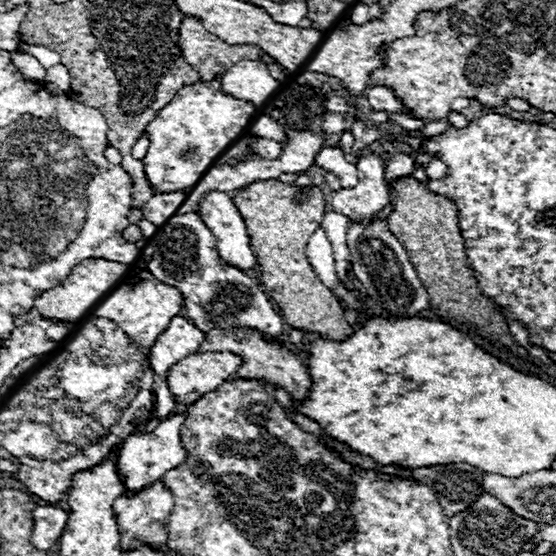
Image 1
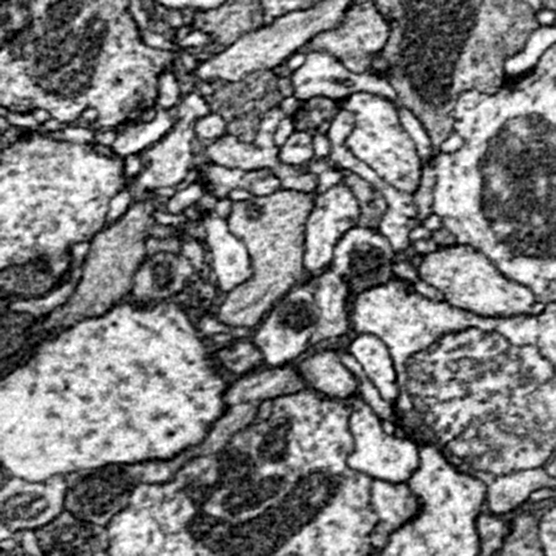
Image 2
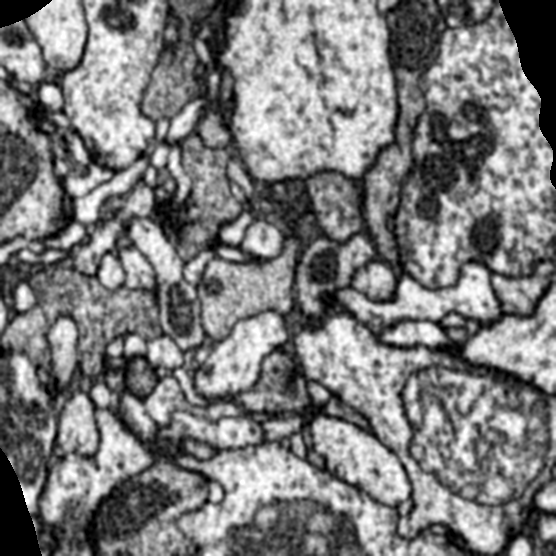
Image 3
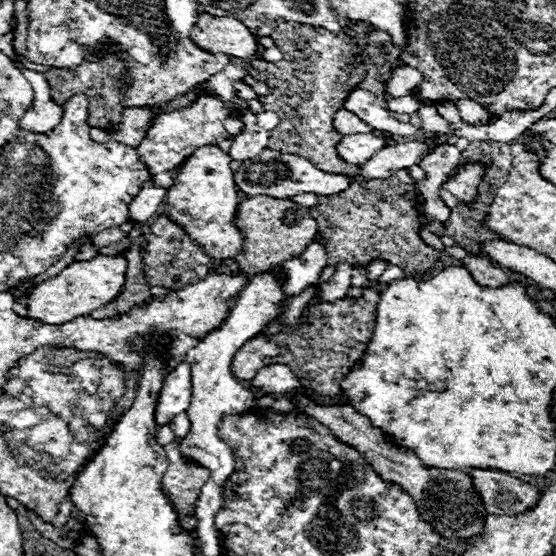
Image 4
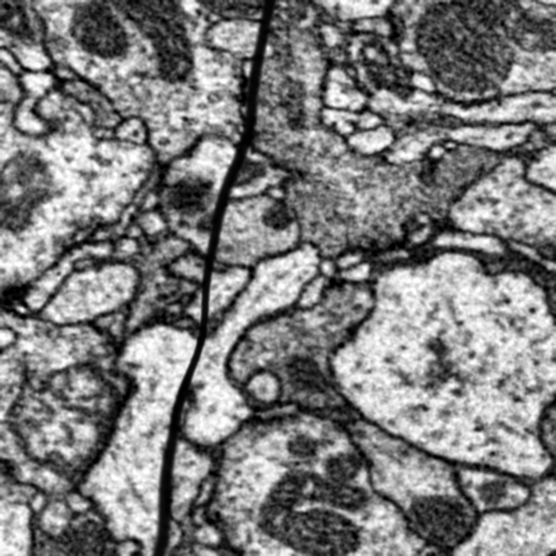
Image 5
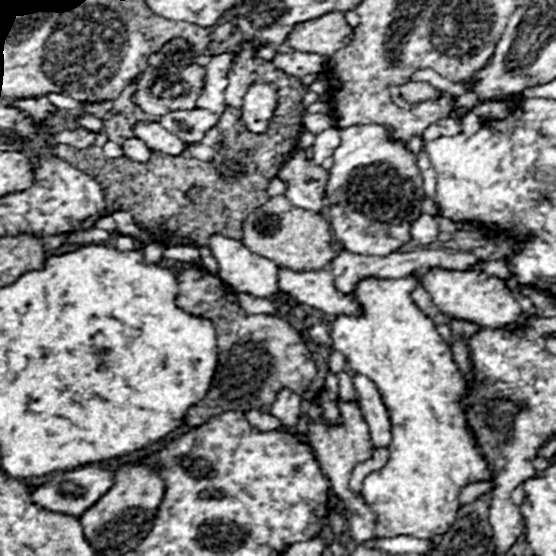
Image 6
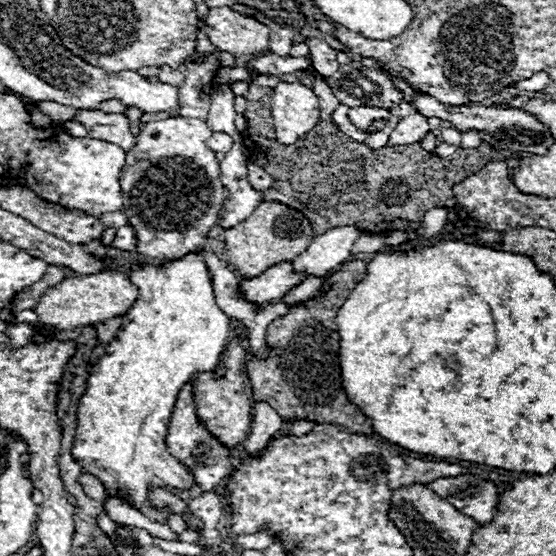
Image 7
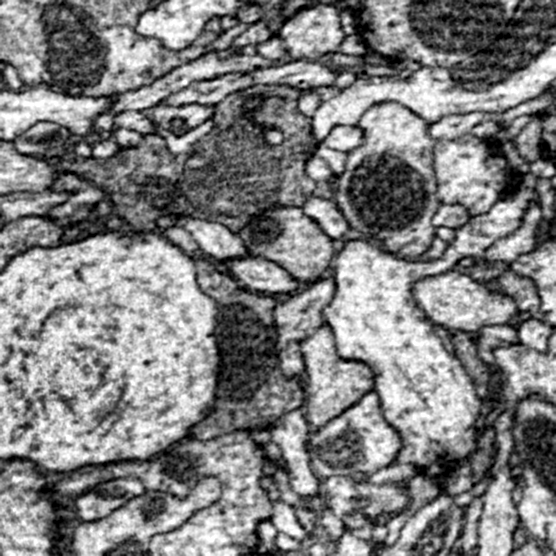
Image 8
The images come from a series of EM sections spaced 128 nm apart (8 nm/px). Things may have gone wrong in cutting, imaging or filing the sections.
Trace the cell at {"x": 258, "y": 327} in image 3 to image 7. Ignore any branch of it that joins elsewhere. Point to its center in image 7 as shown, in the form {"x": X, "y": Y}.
{"x": 172, "y": 190}

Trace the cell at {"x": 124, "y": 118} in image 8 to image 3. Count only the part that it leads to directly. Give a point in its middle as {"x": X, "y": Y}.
{"x": 139, "y": 271}

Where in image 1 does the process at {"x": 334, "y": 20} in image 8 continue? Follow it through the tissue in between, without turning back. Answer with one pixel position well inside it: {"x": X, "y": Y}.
{"x": 211, "y": 57}

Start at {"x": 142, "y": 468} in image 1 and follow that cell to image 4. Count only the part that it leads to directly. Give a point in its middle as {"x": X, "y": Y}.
{"x": 216, "y": 394}

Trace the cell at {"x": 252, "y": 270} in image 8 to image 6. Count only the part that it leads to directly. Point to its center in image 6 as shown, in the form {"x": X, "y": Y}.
{"x": 316, "y": 289}

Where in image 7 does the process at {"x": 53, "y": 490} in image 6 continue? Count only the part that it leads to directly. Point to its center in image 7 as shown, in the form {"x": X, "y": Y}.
{"x": 477, "y": 499}

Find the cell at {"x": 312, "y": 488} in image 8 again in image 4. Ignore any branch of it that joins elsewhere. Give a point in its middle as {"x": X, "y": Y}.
{"x": 275, "y": 379}

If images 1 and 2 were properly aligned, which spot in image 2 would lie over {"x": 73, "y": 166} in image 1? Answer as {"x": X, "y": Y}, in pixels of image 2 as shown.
{"x": 490, "y": 159}

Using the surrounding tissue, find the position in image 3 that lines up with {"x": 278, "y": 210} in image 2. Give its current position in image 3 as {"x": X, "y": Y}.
{"x": 215, "y": 304}

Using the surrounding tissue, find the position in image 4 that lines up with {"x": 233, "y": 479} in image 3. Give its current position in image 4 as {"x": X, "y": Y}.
{"x": 109, "y": 161}

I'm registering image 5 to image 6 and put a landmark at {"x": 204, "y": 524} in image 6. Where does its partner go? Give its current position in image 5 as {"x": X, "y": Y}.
{"x": 341, "y": 522}

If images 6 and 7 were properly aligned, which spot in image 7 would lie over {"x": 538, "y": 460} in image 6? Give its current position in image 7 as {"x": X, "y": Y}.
{"x": 17, "y": 460}

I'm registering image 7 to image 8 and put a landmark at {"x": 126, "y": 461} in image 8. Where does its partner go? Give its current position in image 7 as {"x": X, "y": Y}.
{"x": 429, "y": 461}

